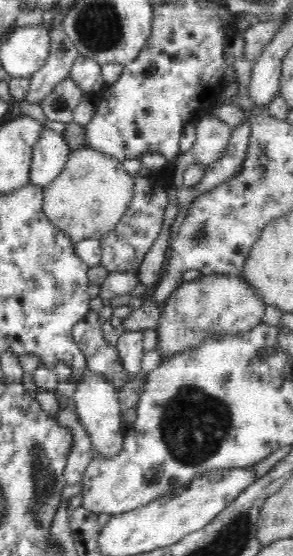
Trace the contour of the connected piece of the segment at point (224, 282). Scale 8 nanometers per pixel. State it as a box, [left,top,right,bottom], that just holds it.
[156,277,264,362]

